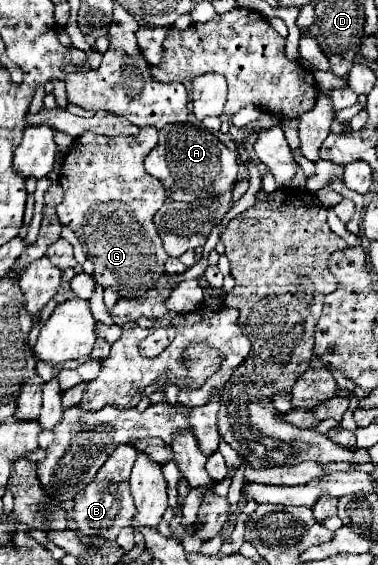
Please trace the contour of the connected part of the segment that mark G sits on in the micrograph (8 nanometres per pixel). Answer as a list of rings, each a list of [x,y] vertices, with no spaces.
[[[143,127],[139,137],[105,137],[87,131],[79,137],[79,147],[75,147],[63,161],[59,173],[59,185],[65,191],[61,205],[57,205],[57,217],[63,225],[71,227],[83,245],[83,251],[89,259],[95,259],[93,279],[103,289],[117,289],[119,297],[141,297],[145,295],[157,279],[165,275],[165,261],[169,255],[165,253],[161,239],[153,225],[153,215],[159,211],[167,193],[163,191],[161,181],[151,177],[145,167],[145,155],[157,145],[157,129]]]

